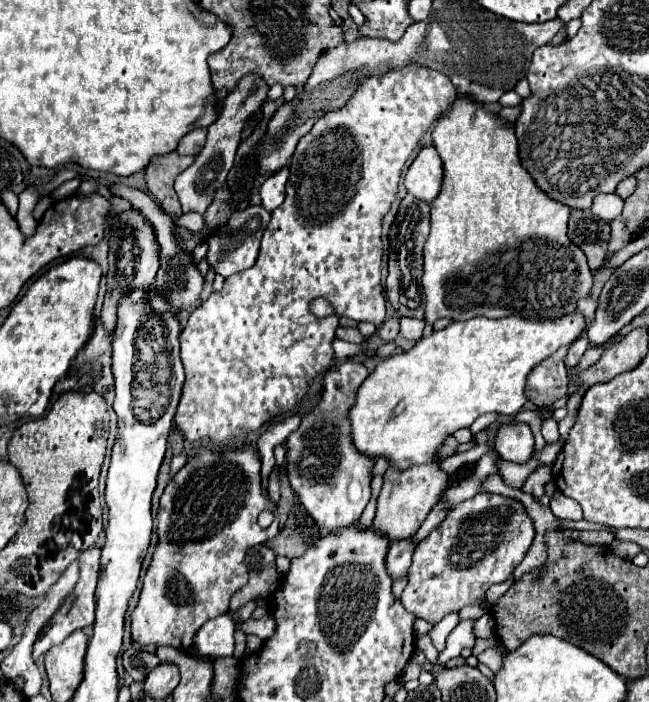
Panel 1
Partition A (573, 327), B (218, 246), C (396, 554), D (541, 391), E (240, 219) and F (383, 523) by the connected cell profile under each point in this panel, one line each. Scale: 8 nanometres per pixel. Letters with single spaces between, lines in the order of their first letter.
A
B E
C
D
F

